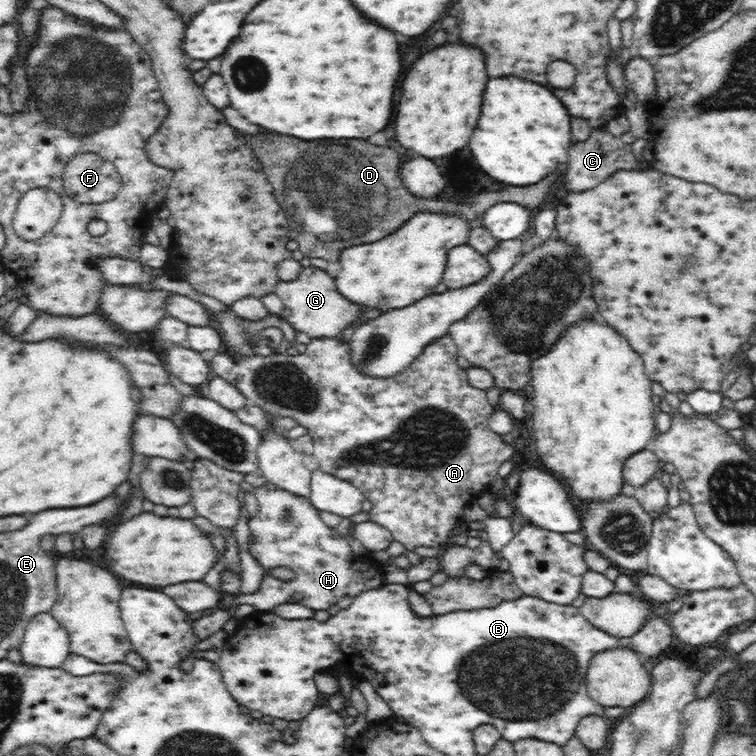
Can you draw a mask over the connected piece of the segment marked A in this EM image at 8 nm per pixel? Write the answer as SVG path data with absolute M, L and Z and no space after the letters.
M449 334L441 336L433 340L424 347L424 350L418 355L416 361L404 372L390 376L388 378L372 378L364 376L359 370L352 365L350 361L350 345L343 343L338 338L312 339L307 344L307 349L303 354L284 355L276 353L270 356L260 355L232 355L230 353L216 354L212 356L210 370L215 376L223 378L226 382L233 384L251 404L263 408L270 418L277 419L280 417L294 418L300 426L306 428L307 434L312 438L314 452L311 462L322 471L337 476L340 479L347 480L352 483L360 492L364 494L365 499L370 502L372 509L369 512L370 520L387 528L393 536L393 540L401 542L406 549L413 551L417 546L426 546L426 548L438 548L438 546L448 542L448 536L454 528L461 525L463 509L467 505L476 502L478 496L488 489L490 482L498 475L498 468L506 461L514 456L514 449L508 443L502 441L502 437L496 434L490 426L488 419L495 410L488 399L486 399L486 391L476 388L468 381L468 373L466 369L460 368L457 364L458 347L454 343L454 339Z

